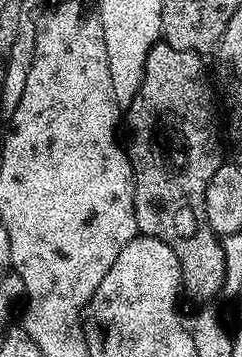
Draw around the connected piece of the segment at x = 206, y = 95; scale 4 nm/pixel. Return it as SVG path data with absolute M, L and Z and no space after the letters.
M159 40L151 47L144 63L143 82L131 105L124 109L124 148L130 154L134 168L134 214L139 234L143 237L157 237L172 247L182 268L183 282L203 281L208 288L214 289L223 284L226 259L218 234L211 231L206 222L204 191L208 187L208 179L212 179L212 175L216 175L224 163L224 141L218 138L218 125L214 122L216 93L208 76L207 62L205 65L202 61L205 60L199 54L176 51L176 47L164 40Z

